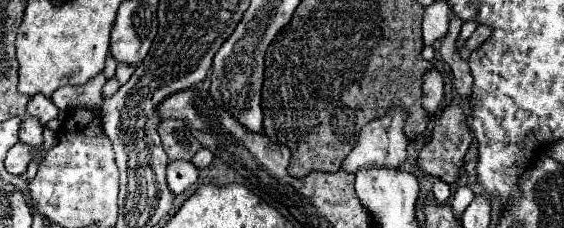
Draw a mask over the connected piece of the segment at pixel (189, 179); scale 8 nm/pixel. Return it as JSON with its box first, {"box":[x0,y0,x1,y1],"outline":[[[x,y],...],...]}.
{"box":[167,161,199,195],"outline":[[[171,161],[167,167],[167,183],[175,195],[187,191],[199,179],[199,169],[191,161]]]}

